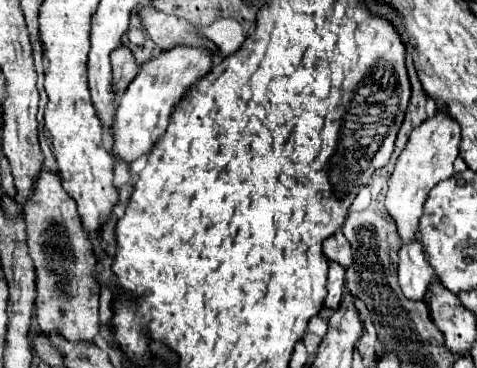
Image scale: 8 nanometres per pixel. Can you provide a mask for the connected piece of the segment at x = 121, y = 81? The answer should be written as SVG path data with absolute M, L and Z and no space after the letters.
M119 44L111 52L111 64L113 64L113 82L115 82L117 92L119 92L119 90L129 86L129 82L137 76L139 68L137 68L133 52L127 44Z

